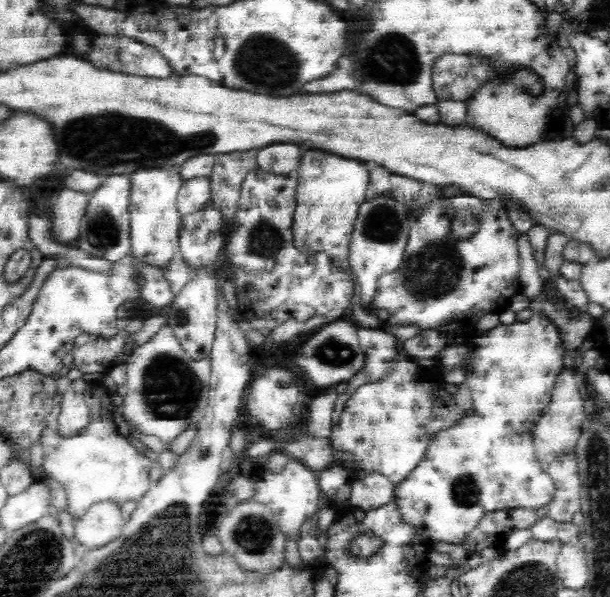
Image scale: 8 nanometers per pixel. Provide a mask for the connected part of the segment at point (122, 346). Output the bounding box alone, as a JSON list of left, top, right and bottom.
[73,328,133,377]

